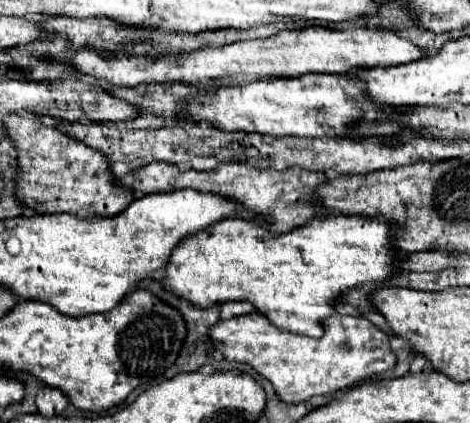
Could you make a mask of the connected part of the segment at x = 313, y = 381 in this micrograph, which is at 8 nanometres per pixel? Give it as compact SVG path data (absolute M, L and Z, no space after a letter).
M250 312L230 320L220 320L212 326L210 338L226 360L250 364L256 372L266 376L280 400L294 404L306 402L316 394L330 394L352 388L364 378L378 376L396 368L398 360L390 348L390 334L376 328L362 316L340 316L324 320L324 336L310 338L276 328L264 314Z

